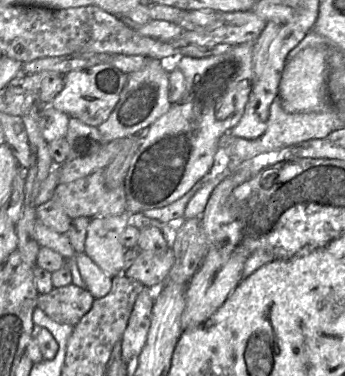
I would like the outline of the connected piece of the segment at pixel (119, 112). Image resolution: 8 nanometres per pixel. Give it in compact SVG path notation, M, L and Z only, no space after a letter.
M148 58L140 70L128 74L119 101L108 119L97 127L104 143L108 144L113 140L133 136L148 129L171 106L168 86L168 70L158 59Z

